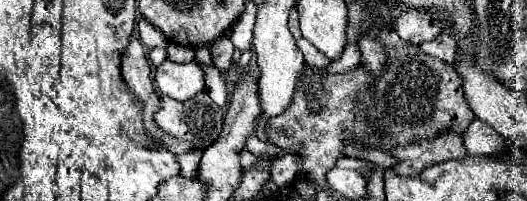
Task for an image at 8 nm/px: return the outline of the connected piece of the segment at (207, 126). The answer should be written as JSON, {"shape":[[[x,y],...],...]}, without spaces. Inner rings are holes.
{"shape":[[[207,92],[197,94],[195,98],[187,100],[187,102],[177,102],[173,98],[161,96],[161,108],[159,112],[155,112],[155,124],[159,124],[159,128],[163,128],[167,134],[179,138],[179,140],[187,140],[191,144],[195,144],[197,148],[205,150],[209,144],[213,144],[219,134],[221,134],[221,124],[223,124],[223,108],[219,108],[217,104],[213,106],[213,100],[209,98]]]}

